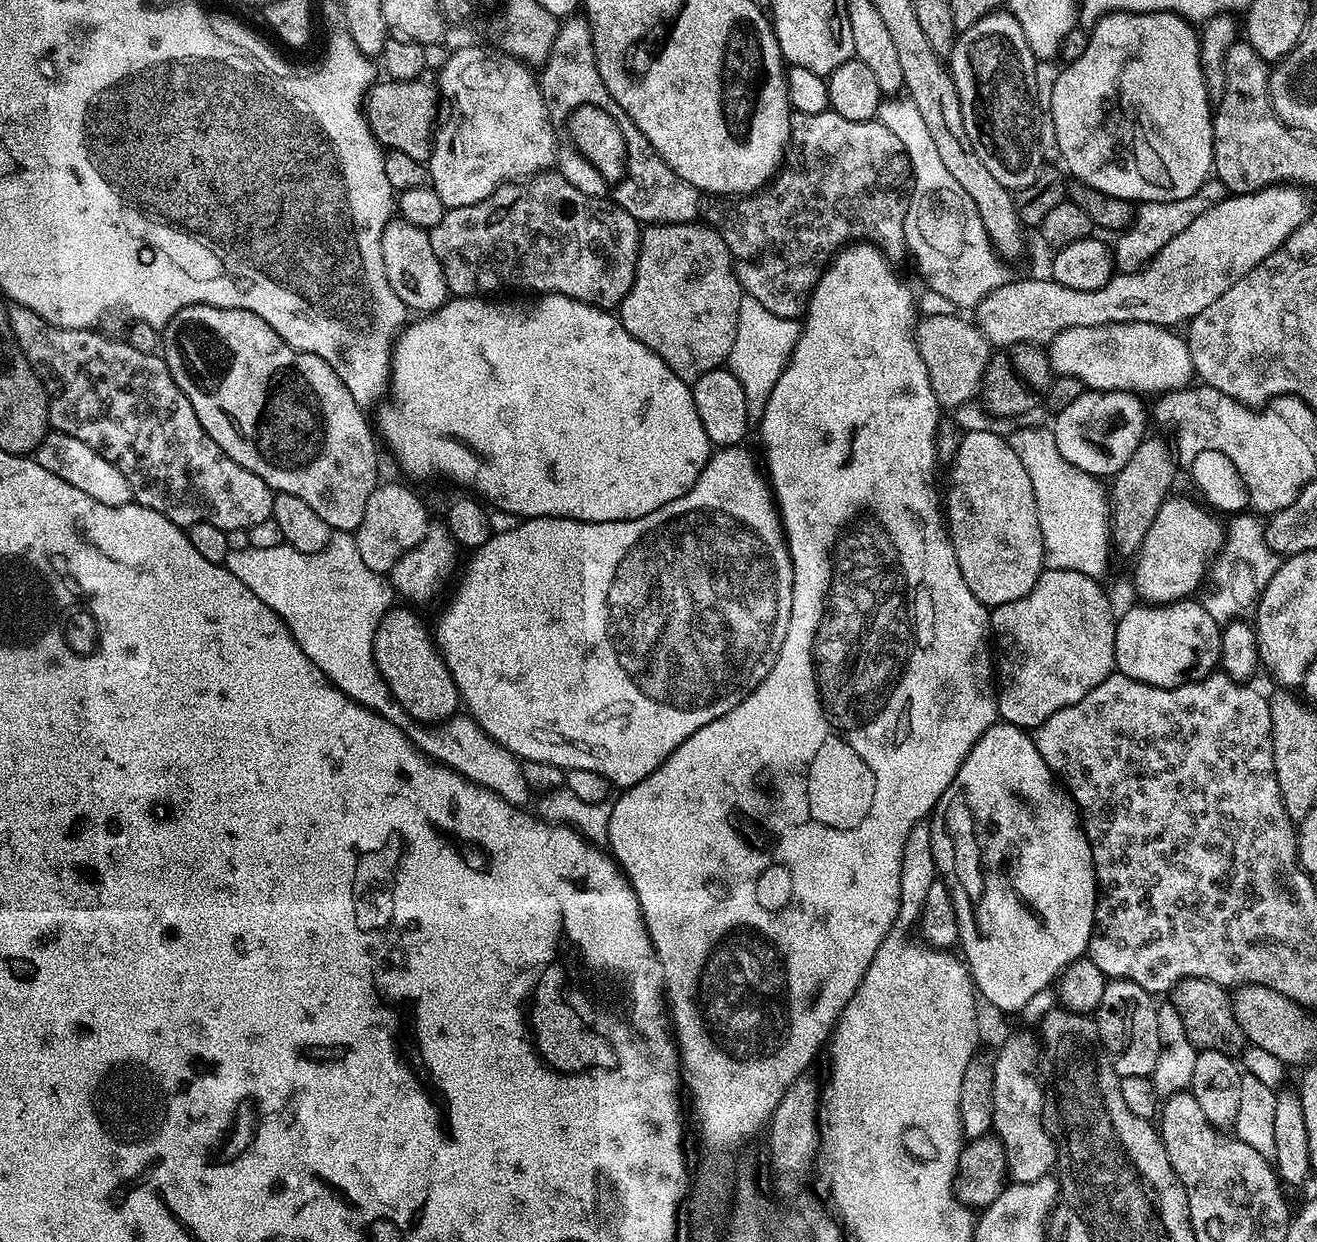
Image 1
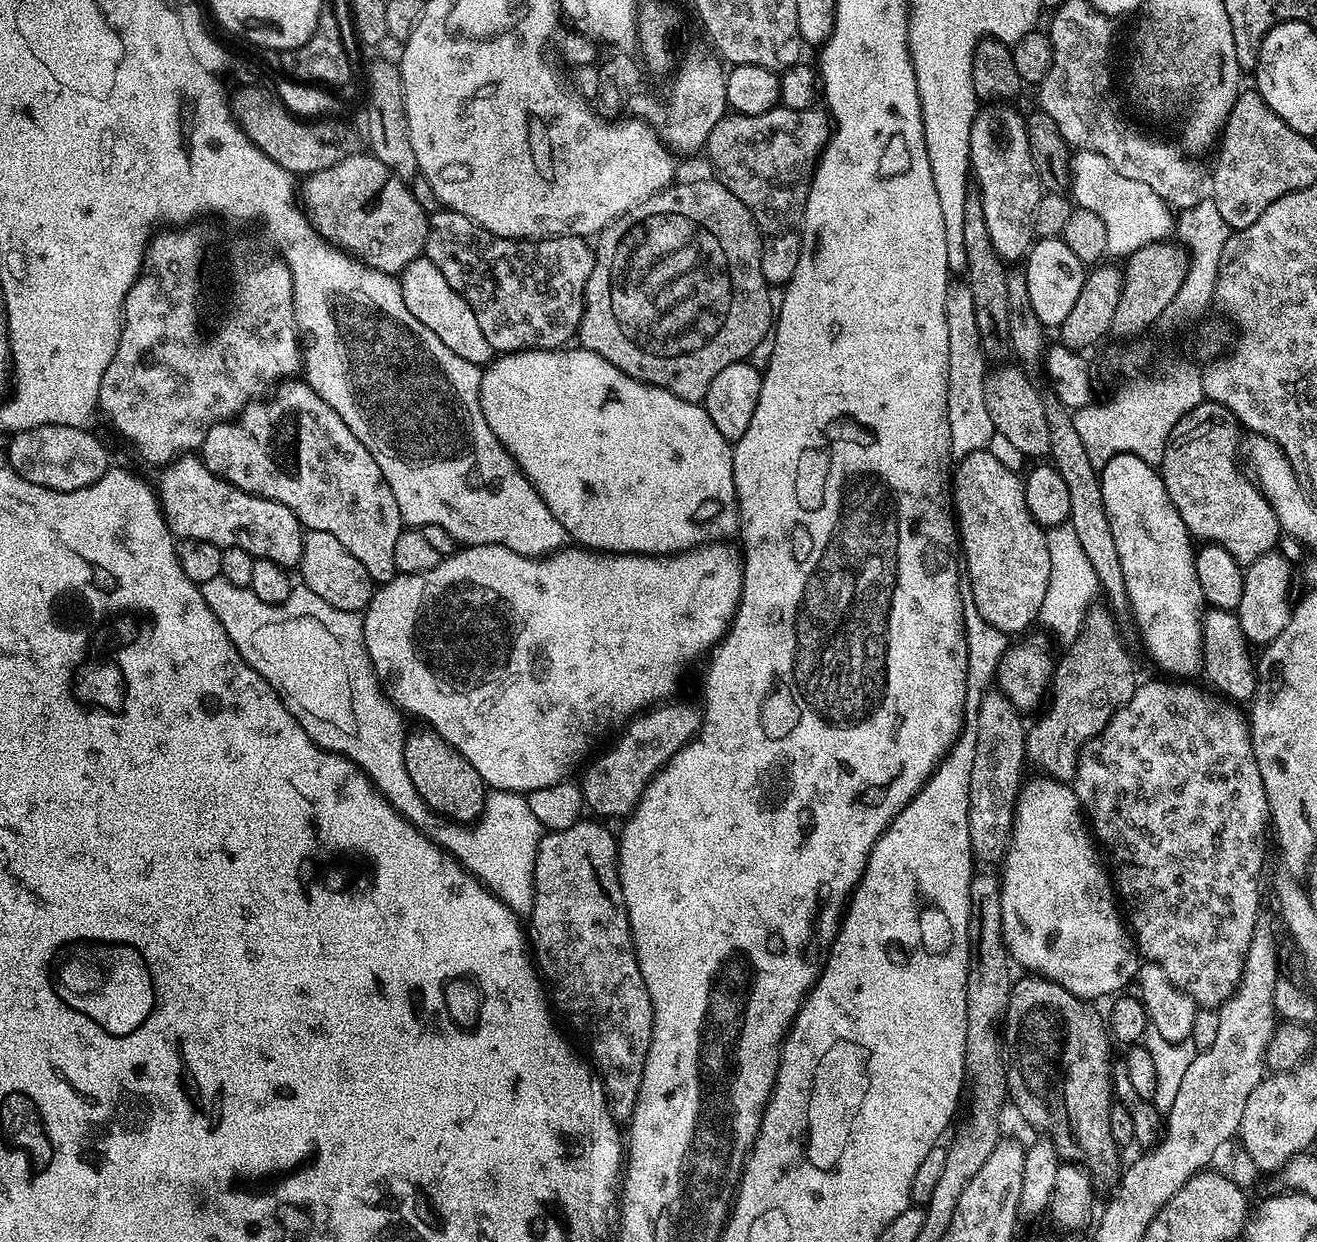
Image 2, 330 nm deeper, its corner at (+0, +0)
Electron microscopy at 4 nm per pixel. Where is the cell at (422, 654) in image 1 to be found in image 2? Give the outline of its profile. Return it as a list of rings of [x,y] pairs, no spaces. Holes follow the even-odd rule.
[[[416,727],[420,728],[413,732],[411,729],[404,738],[406,774],[410,774],[414,790],[418,790],[426,806],[430,806],[445,820],[471,825],[480,819],[480,814],[484,811],[486,785],[483,778],[478,774],[478,770],[474,770],[474,766],[470,766],[470,762],[466,762],[466,758],[462,758],[462,754],[458,754],[458,750],[454,750],[454,746],[450,746],[450,742],[446,742],[433,728]]]

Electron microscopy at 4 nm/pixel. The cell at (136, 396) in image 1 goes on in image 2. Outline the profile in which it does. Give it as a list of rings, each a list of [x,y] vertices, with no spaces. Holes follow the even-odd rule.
[[[196,454],[177,456],[161,472],[164,473],[160,476],[158,487],[160,511],[173,537],[210,542],[222,550],[246,550],[246,554],[257,560],[278,562],[278,566],[289,570],[299,565],[305,529],[289,508],[235,488],[230,482],[214,475]]]

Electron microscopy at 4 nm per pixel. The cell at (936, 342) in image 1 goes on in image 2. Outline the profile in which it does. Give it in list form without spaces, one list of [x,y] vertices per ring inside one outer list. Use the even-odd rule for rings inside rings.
[[[996,366],[996,369],[993,367],[984,380],[986,410],[989,411],[993,426],[996,427],[995,435],[1007,438],[1016,449],[1022,450],[1022,454],[1026,458],[1032,458],[1032,456],[1040,456],[1036,458],[1047,457],[1050,453],[1050,429],[1046,426],[1046,410],[1044,409],[1041,389],[1036,389],[1028,381],[1031,380],[1029,373],[1025,372],[1023,368],[1019,366],[1000,367],[1004,366]]]

